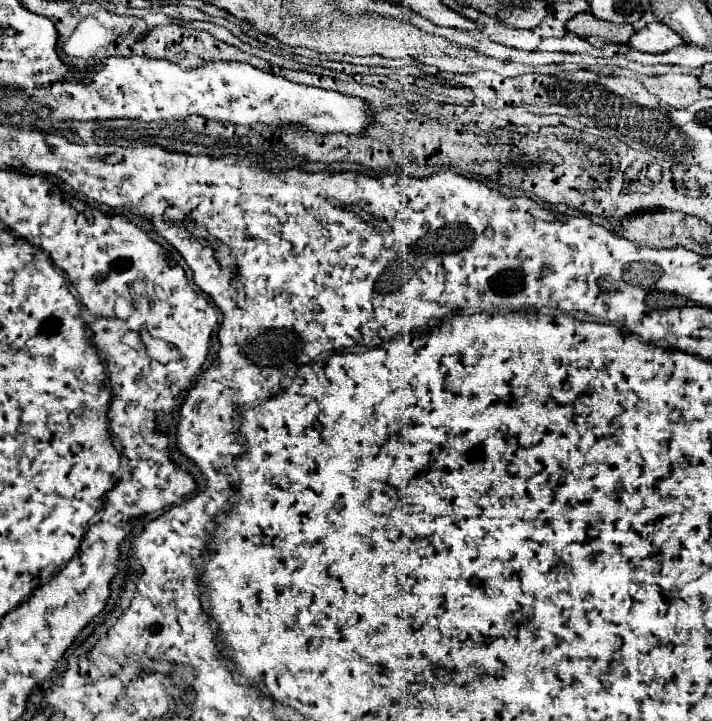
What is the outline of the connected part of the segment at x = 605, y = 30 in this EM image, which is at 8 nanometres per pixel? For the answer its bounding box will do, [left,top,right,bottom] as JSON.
[566,12,636,48]

